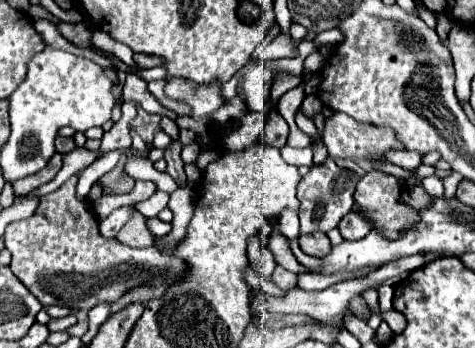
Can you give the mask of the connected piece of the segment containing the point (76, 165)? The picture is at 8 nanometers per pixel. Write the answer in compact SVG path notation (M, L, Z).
M75 149L75 151L67 153L67 155L63 157L63 171L61 171L51 183L47 183L47 185L43 185L43 187L37 187L37 189L33 189L31 193L21 195L21 197L23 197L23 199L29 199L29 197L33 197L33 195L43 197L43 195L47 195L47 193L59 189L71 175L81 173L83 169L87 169L87 167L89 167L95 159L99 159L99 157L101 157L99 151L89 151L89 149Z

